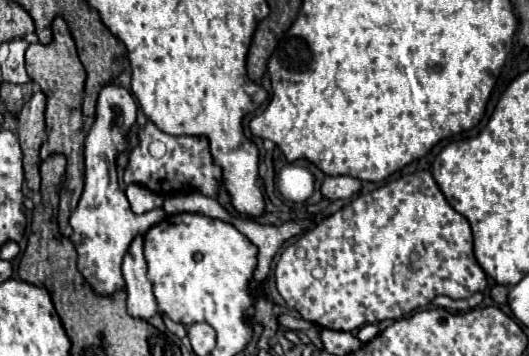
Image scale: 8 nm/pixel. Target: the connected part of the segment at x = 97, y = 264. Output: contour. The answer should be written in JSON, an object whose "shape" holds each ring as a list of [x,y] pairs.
{"shape":[[[107,84],[99,94],[95,122],[85,138],[85,190],[79,200],[79,206],[71,214],[71,242],[75,244],[79,254],[77,268],[93,286],[93,290],[105,296],[125,286],[121,262],[131,240],[165,218],[163,208],[149,210],[149,214],[133,214],[125,192],[119,188],[117,158],[119,154],[129,154],[129,134],[135,126],[135,120],[137,104],[131,92],[123,86]]]}

